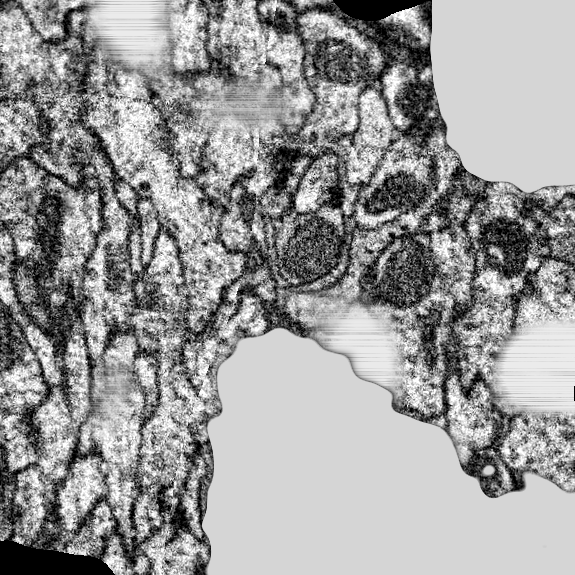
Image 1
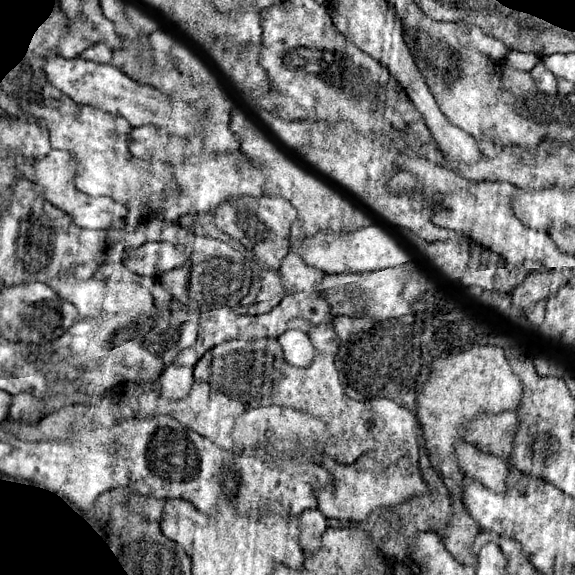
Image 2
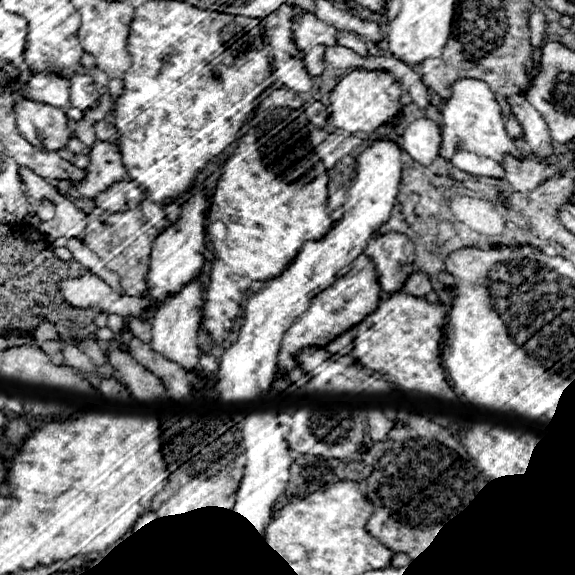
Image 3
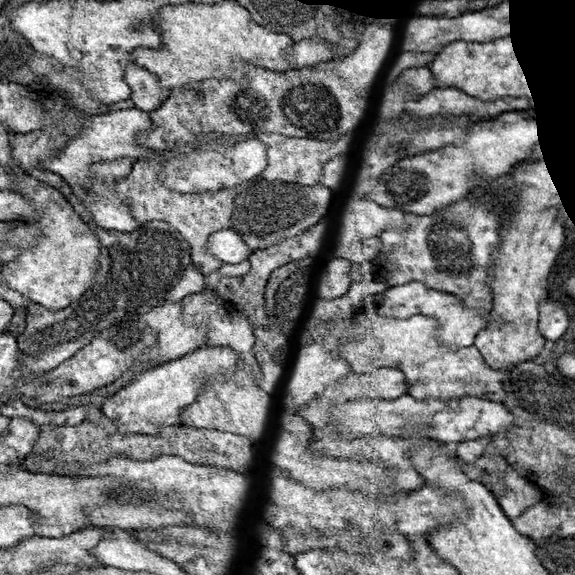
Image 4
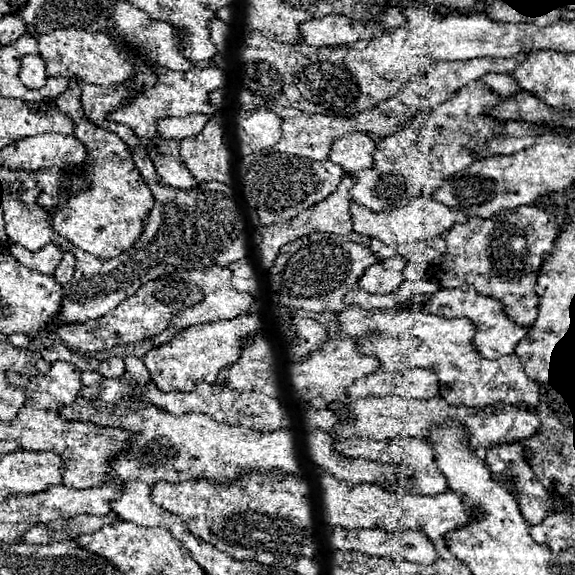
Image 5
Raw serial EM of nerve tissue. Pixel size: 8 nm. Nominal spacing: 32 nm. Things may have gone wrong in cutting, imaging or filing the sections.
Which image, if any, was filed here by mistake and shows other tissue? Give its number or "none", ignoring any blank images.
3

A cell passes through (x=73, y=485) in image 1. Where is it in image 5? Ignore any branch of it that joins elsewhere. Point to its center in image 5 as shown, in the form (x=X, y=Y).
(x=21, y=472)

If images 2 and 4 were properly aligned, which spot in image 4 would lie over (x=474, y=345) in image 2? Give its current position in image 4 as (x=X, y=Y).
(x=74, y=305)

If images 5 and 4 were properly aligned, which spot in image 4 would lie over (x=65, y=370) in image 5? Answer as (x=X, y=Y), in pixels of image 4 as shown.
(x=22, y=422)

